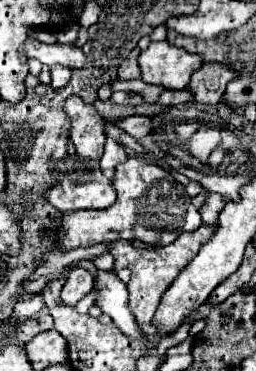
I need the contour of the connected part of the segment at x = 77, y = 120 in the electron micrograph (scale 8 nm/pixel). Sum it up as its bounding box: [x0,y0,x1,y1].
[65,95,105,161]

